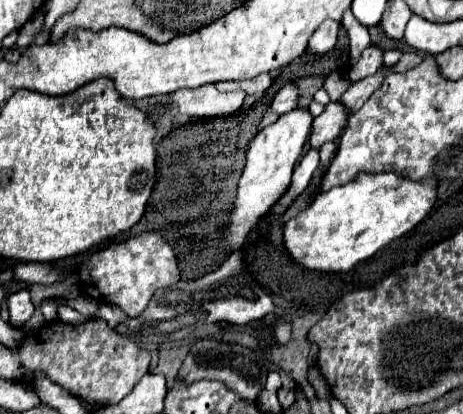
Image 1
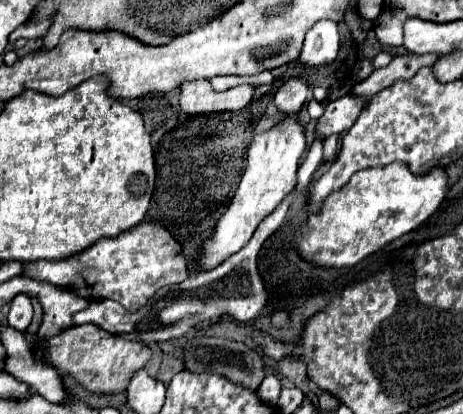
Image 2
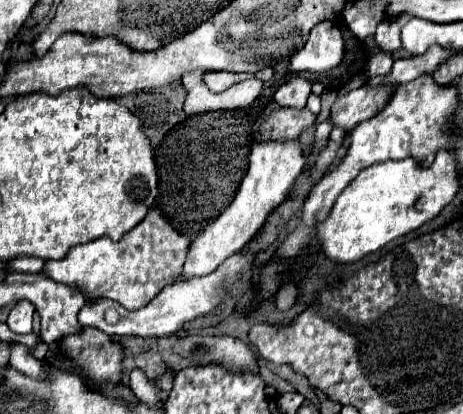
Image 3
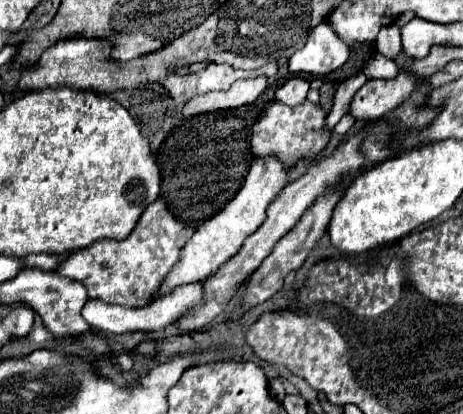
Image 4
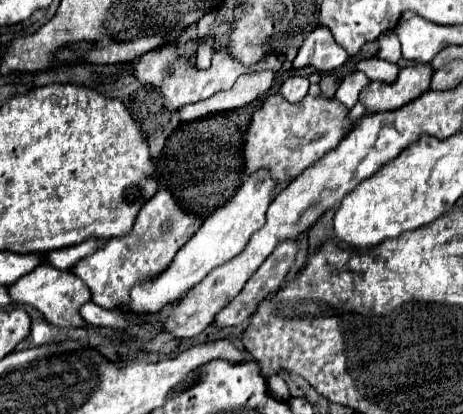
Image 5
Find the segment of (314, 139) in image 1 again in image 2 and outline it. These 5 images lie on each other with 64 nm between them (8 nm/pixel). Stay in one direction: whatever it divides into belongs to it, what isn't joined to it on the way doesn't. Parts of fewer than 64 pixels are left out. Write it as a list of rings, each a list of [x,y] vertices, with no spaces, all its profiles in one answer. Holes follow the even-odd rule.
[[[346,94],[338,100],[328,102],[326,112],[316,126],[316,134],[330,136],[330,134],[346,132],[356,122],[356,116],[360,116],[360,112],[366,106],[368,106],[366,98],[358,98],[358,96],[352,96],[352,94]]]

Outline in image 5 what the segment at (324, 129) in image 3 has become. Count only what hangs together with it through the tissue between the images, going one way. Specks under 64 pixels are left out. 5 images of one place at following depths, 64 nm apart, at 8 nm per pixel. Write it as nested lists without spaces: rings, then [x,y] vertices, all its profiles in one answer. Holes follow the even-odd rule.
[[[352,72],[350,76],[346,76],[340,84],[340,88],[336,90],[336,98],[346,106],[352,108],[358,102],[358,96],[362,92],[362,88],[370,82],[370,78],[364,72]]]

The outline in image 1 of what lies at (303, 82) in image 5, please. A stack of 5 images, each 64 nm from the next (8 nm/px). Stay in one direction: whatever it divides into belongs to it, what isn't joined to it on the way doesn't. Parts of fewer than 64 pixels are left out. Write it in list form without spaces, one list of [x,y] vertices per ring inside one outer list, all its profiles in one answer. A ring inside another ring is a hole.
[[[288,82],[278,90],[278,94],[274,96],[270,108],[276,114],[286,114],[286,112],[290,112],[290,110],[294,110],[298,106],[298,98],[300,98],[298,86],[294,82]]]

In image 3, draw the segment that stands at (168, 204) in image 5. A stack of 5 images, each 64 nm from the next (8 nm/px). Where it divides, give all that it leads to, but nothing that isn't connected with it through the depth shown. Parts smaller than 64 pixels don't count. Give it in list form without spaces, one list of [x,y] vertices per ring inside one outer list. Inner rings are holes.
[[[152,208],[136,228],[122,236],[122,240],[114,242],[100,238],[76,246],[62,260],[46,260],[42,272],[56,282],[78,286],[86,300],[110,298],[128,310],[138,310],[156,298],[164,286],[180,280],[188,244],[190,240],[180,234],[158,208]]]

